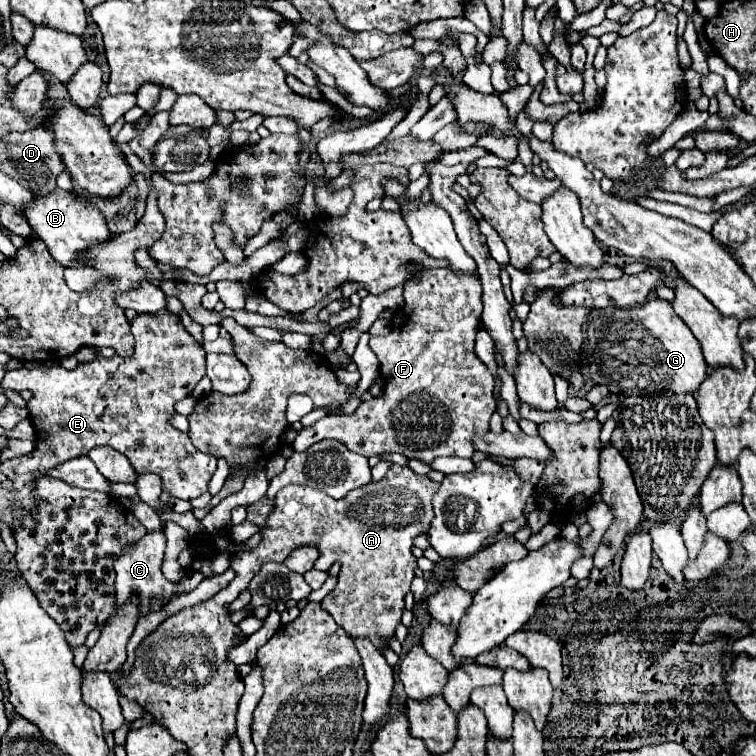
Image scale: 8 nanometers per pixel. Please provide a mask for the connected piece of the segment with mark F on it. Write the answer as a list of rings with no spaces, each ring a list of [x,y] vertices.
[[[449,268],[425,270],[419,278],[405,282],[405,306],[395,314],[389,336],[373,336],[371,350],[381,362],[383,394],[361,406],[351,416],[323,416],[315,424],[303,428],[291,444],[295,452],[307,450],[321,440],[337,440],[349,450],[363,456],[377,456],[383,452],[397,452],[407,458],[417,458],[429,464],[437,456],[473,456],[473,434],[485,434],[489,418],[497,410],[493,398],[495,380],[489,368],[475,354],[475,336],[481,326],[481,284],[475,276],[455,276]]]

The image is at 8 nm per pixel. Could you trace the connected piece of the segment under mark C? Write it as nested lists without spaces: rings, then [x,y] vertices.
[[[153,530],[147,532],[141,540],[137,540],[135,544],[131,544],[131,548],[123,548],[123,552],[119,554],[119,558],[115,560],[115,572],[117,572],[117,580],[115,580],[115,590],[117,590],[117,606],[123,606],[129,598],[131,592],[139,594],[139,608],[141,608],[141,616],[149,614],[149,606],[151,606],[151,598],[165,598],[165,600],[173,600],[189,590],[193,590],[201,580],[203,574],[189,574],[185,576],[181,582],[173,584],[169,582],[163,572],[161,572],[161,564],[163,564],[163,556],[165,556],[165,532],[163,530]]]

